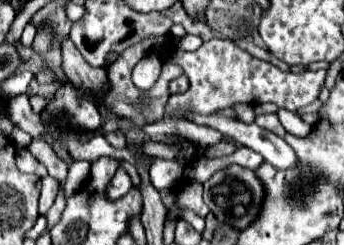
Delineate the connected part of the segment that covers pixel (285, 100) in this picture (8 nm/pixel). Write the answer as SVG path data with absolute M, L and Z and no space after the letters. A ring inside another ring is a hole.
M212 38L204 42L197 51L187 53L181 49L173 51L173 57L165 57L165 63L177 63L183 67L185 75L191 81L191 87L183 95L173 95L165 107L167 115L181 117L175 109L177 105L189 105L189 109L197 109L199 113L215 113L225 107L233 107L237 103L275 103L281 109L299 111L303 105L313 103L319 97L319 89L325 83L325 69L319 71L303 71L303 73L285 73L279 67L255 59L241 47L229 40ZM301 103L301 105L289 105Z

